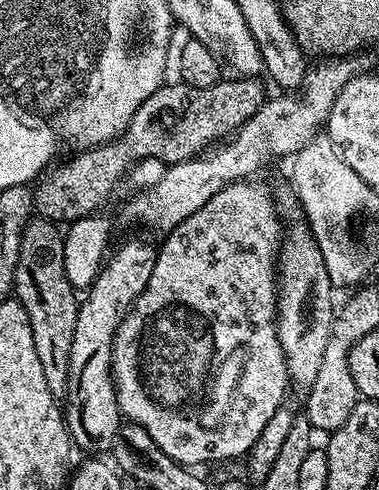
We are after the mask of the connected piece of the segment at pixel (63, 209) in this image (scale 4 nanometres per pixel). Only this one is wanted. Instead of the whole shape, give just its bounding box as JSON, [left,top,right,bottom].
[33,78,269,224]

